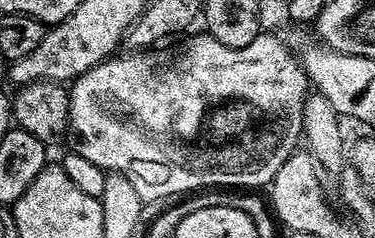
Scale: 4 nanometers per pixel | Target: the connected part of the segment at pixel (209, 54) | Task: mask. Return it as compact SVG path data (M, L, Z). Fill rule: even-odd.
M267 31L260 32L249 47L234 49L217 43L210 35L195 37L187 45L187 54L180 59L179 65L158 65L146 52L131 51L128 57L113 55L99 65L94 65L89 71L70 82L68 99L68 115L70 117L70 128L83 136L83 142L77 145L77 151L89 159L89 163L97 163L107 173L120 173L137 190L141 199L151 201L162 199L166 196L179 197L187 195L190 189L203 189L206 185L263 185L270 186L271 180L277 175L281 163L289 159L292 153L296 152L298 143L303 137L303 119L307 108L309 96L309 80L307 73L302 67L300 58L295 57L287 50L287 45L279 37Z

